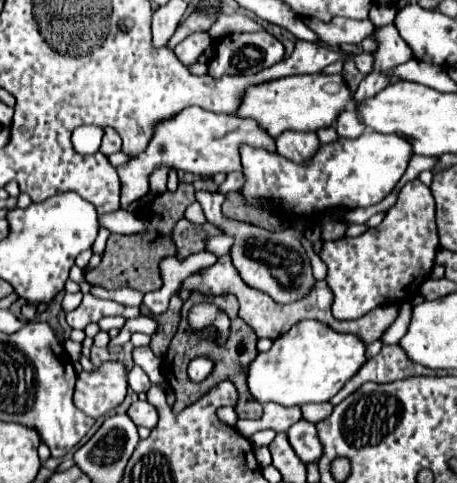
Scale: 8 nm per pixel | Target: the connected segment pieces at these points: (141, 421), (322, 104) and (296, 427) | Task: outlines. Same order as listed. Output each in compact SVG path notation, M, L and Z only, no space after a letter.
M137 400L135 404L131 404L131 408L129 408L127 414L131 416L131 420L133 420L137 426L145 426L145 428L149 428L149 430L155 428L157 422L159 422L157 408L155 408L153 404L149 404L149 402Z
M307 74L307 76L287 76L259 84L245 92L243 104L237 116L255 118L271 136L279 136L285 130L295 132L317 132L335 124L337 116L351 102L351 90L341 74Z
M301 418L299 424L293 424L293 426L287 430L287 438L289 438L289 444L293 446L295 454L297 454L305 464L319 460L323 448L321 448L321 444L319 444L315 426L307 424L307 420Z

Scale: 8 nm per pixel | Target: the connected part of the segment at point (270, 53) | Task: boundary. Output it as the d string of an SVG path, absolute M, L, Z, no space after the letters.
M269 32L231 34L219 40L219 52L209 62L209 76L221 78L223 74L251 76L283 60L283 44Z

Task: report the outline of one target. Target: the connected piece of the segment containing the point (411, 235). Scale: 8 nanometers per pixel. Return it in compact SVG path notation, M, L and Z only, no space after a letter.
M415 178L401 188L395 206L387 210L377 228L355 238L343 236L323 242L319 256L327 264L325 280L335 294L333 316L353 320L383 304L411 302L419 294L419 286L429 278L439 248L433 194L429 186Z

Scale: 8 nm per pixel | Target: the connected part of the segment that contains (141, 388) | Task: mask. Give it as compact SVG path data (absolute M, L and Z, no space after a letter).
M133 366L133 370L129 372L129 386L131 386L137 394L139 394L139 392L147 392L147 390L149 390L151 382L149 382L147 374L143 372L143 368Z

